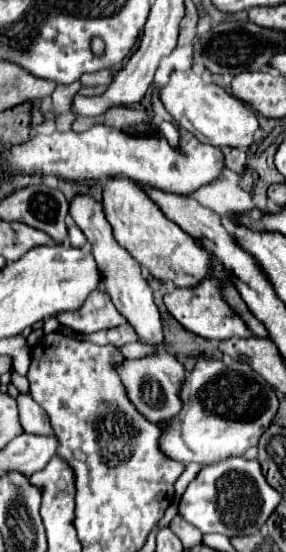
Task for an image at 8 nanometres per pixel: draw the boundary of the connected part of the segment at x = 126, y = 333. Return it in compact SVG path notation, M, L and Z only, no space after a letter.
M120 325L116 329L108 329L108 331L98 331L98 333L92 333L92 335L82 335L80 339L86 339L86 341L92 341L92 343L110 343L110 345L116 345L116 347L122 347L126 343L132 343L132 341L138 341L138 335L134 331L132 325Z

